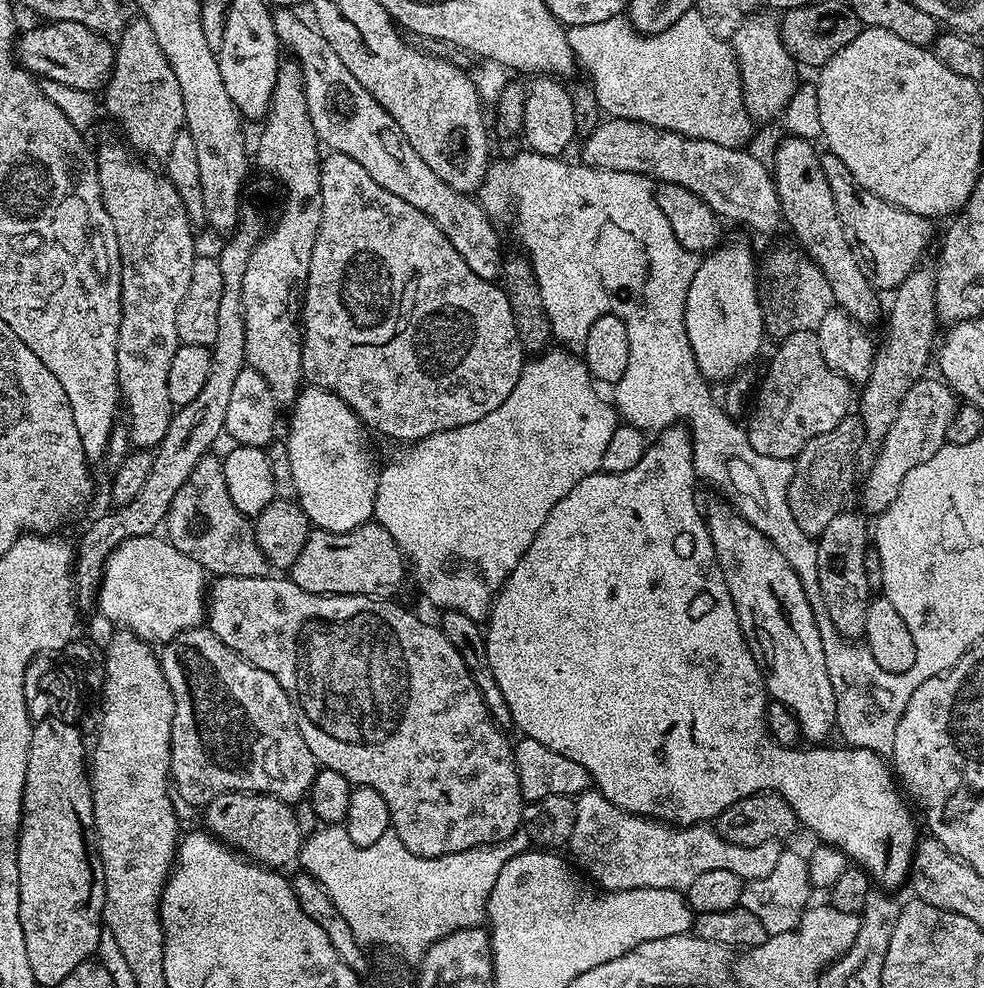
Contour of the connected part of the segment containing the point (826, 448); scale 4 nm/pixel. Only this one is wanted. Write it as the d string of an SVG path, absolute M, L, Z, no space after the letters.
M845 418L838 426L834 426L834 430L830 430L826 434L818 434L818 438L809 442L794 461L796 469L794 470L794 478L788 487L788 505L794 514L794 520L798 522L798 526L807 536L819 537L820 532L826 530L826 526L830 526L830 522L834 522L836 515L845 511L847 504L844 503L847 502L848 491L852 488L851 482L848 481L848 463L852 460L856 439L859 441L862 436L857 421L853 420L852 418Z

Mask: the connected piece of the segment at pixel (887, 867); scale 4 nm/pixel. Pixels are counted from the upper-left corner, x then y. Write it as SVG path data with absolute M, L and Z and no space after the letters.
M828 746L804 748L808 756L808 820L803 827L812 831L817 841L842 850L853 865L868 873L873 885L896 890L892 888L909 879L918 835L913 809L902 795L889 761L868 748L824 747Z

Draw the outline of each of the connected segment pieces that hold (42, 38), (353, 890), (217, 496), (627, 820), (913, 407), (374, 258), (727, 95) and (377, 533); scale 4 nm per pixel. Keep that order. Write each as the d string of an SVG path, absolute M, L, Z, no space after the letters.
M53 20L41 23L41 25L41 28L32 28L29 32L21 31L19 33L14 51L20 67L31 72L37 78L62 82L62 86L70 86L74 90L86 90L93 94L99 93L108 83L114 67L114 48L109 37L82 26L82 22Z
M324 826L301 843L298 864L299 867L304 867L301 869L307 875L312 876L323 886L326 894L330 894L330 902L334 902L334 906L338 906L338 914L342 914L342 918L346 918L346 926L350 926L350 930L354 930L355 939L357 936L362 936L364 940L383 940L385 944L393 944L393 947L398 947L401 951L407 952L408 955L415 956L423 951L424 944L427 944L430 940L440 940L443 936L449 936L452 932L457 932L463 928L477 927L485 919L490 890L494 890L494 882L498 882L498 874L502 870L502 866L506 862L510 862L510 858L529 851L532 847L532 839L521 830L510 834L510 838L506 838L497 844L483 844L478 848L446 854L445 856L419 856L410 850L406 850L406 846L402 846L402 838L398 838L396 833L391 830L386 834L382 834L382 838L378 838L378 842L374 842L374 846L354 846L354 842L350 842L350 838L343 826Z
M209 454L190 470L190 478L174 494L166 517L166 539L182 554L194 558L204 567L205 573L217 576L263 576L270 565L256 541L256 529L249 517L243 516L230 502L230 490L226 490L226 474L223 459Z
M595 790L583 792L575 797L575 802L574 834L570 834L567 843L567 847L572 848L571 859L583 869L589 881L595 882L606 892L635 888L686 890L690 882L698 878L698 874L707 874L709 870L730 870L730 874L738 874L738 878L745 882L766 878L766 874L774 871L774 865L778 863L782 851L781 841L778 840L762 842L758 846L738 846L734 842L726 842L726 838L718 835L715 827L707 823L673 826L658 820L649 820L647 816L635 816L626 810L615 808L605 796Z
M925 378L914 382L910 390L906 390L906 398L902 398L902 406L898 410L898 418L890 426L886 438L878 446L880 452L876 456L876 465L868 472L864 480L864 508L865 513L879 514L885 512L898 498L898 490L902 486L902 478L914 470L914 466L922 466L938 450L944 447L944 435L954 418L958 407L958 397L943 379Z
M332 152L323 157L320 166L320 185L322 186L322 222L318 226L318 238L314 242L314 250L310 254L310 270L308 283L302 289L302 339L300 350L304 380L313 388L324 388L327 392L338 394L350 410L354 410L360 423L373 433L381 432L392 440L408 440L415 442L425 440L427 436L438 434L442 430L450 430L458 426L466 426L470 422L478 422L478 418L486 418L490 410L498 410L502 402L514 390L520 381L520 374L526 363L526 353L520 344L518 330L514 322L514 314L510 310L508 295L499 283L478 278L466 262L462 262L462 254L450 246L446 234L438 230L438 226L422 210L414 210L410 202L402 202L398 194L390 194L390 190L382 190L354 158L346 158L346 154Z
M695 10L682 14L682 18L678 18L678 22L674 22L674 26L670 26L653 36L643 36L641 32L633 28L632 23L623 15L606 18L606 22L590 22L590 26L568 28L567 34L570 50L576 56L577 65L581 69L585 68L592 75L590 80L596 89L596 97L600 101L608 102L608 100L612 100L614 107L628 108L627 115L631 119L640 120L644 124L653 124L656 128L666 128L670 132L677 132L683 136L693 136L699 140L716 140L722 146L730 146L731 148L744 148L747 145L747 140L752 136L754 121L744 108L744 87L740 81L740 67L736 61L736 53L733 52L729 41L714 38L714 34L710 34L709 28L706 27L706 22L702 22L702 14L698 14Z
M369 522L349 532L309 531L290 579L302 590L319 596L395 597L404 580L406 557L381 524Z

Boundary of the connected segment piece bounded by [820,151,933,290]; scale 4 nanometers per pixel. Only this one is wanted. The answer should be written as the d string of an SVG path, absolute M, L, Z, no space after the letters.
M825 151L820 157L822 174L830 182L830 194L834 194L834 206L838 206L838 218L842 218L842 230L846 230L846 242L860 262L866 278L877 290L894 290L915 268L921 267L924 255L932 244L933 221L922 214L902 210L878 194L870 194L846 170L846 162L833 152Z

